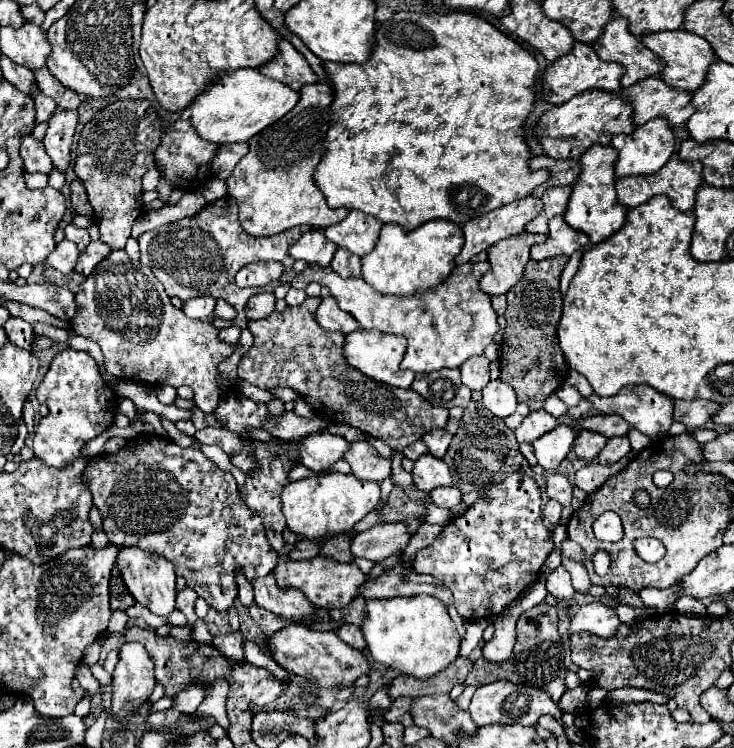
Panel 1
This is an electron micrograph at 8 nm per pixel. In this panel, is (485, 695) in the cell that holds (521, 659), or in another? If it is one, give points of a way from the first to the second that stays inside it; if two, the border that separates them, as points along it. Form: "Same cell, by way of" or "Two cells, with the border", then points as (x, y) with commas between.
Two cells, with the border (478, 688), (484, 684), (507, 680), (508, 682), (524, 686), (538, 687), (556, 702)

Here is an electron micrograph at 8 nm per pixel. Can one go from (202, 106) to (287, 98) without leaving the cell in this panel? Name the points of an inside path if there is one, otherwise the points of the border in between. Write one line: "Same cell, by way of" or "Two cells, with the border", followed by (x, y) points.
Same cell, by way of (244, 111)

